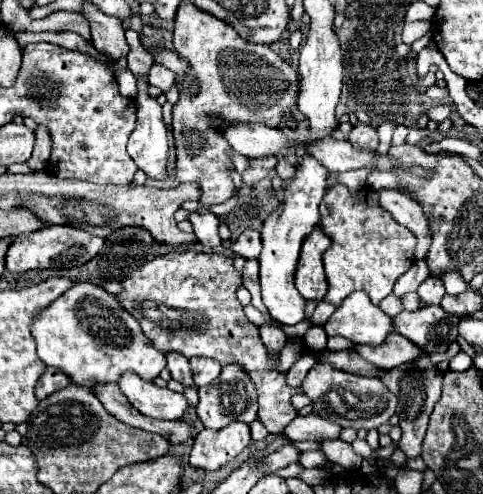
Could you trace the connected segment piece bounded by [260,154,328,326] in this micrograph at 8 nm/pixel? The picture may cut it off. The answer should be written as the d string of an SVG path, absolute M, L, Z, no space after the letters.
M304 154L302 162L296 166L296 174L284 188L284 200L278 208L264 220L260 230L262 234L262 252L260 252L260 284L262 284L262 300L270 312L270 316L278 322L298 324L304 320L304 306L306 300L298 294L294 286L294 272L300 256L300 246L304 238L318 226L320 214L318 206L326 192L328 170L310 154Z

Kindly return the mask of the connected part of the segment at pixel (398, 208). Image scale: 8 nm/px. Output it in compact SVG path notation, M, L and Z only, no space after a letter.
M380 190L380 202L382 208L386 208L396 222L406 226L418 240L416 244L416 258L422 260L428 254L430 248L430 226L426 222L426 214L422 206L416 200L410 200L408 196L400 194L398 190Z

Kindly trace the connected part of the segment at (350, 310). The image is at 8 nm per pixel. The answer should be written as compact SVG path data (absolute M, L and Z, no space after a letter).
M354 292L336 308L324 330L328 336L344 336L356 344L382 344L394 330L394 324L364 292Z

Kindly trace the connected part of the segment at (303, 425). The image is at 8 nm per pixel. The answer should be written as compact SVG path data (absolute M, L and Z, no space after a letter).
M308 414L308 416L298 416L294 418L286 428L284 434L292 440L332 440L338 438L340 426L336 422L330 422L326 418L318 418L318 414Z

